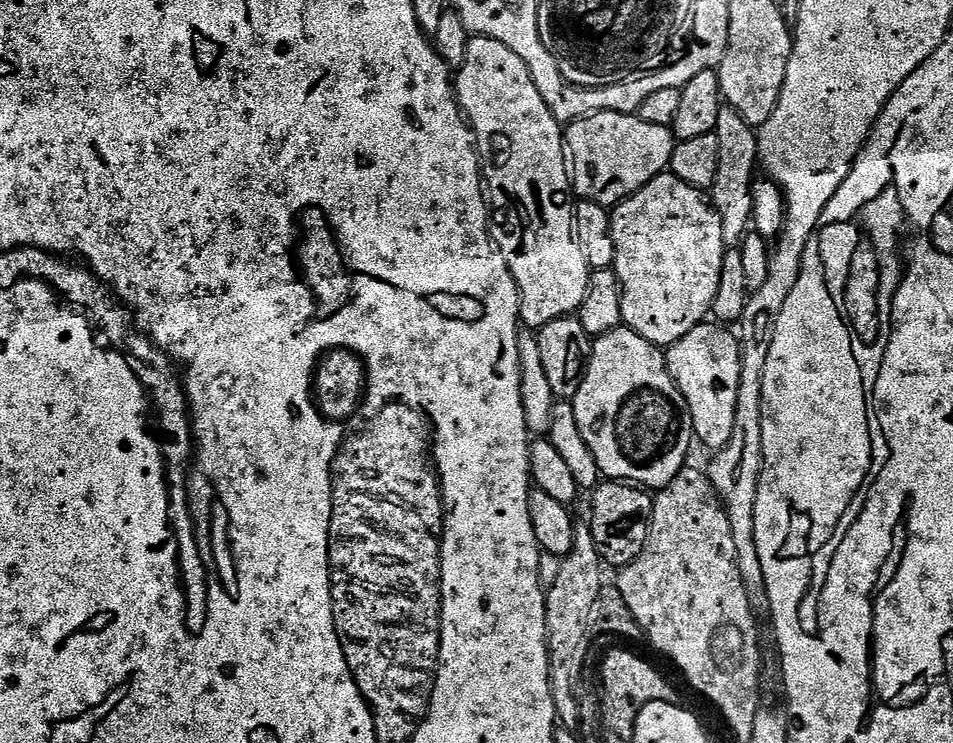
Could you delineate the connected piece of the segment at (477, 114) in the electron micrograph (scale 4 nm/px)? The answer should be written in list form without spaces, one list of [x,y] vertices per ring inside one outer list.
[[[473,35],[469,39],[464,65],[458,69],[458,96],[479,139],[488,140],[492,165],[486,168],[487,183],[491,187],[493,184],[512,203],[512,216],[520,231],[520,244],[514,245],[510,251],[508,265],[512,267],[516,285],[520,287],[520,319],[523,327],[539,330],[558,318],[579,313],[588,293],[590,269],[578,239],[578,204],[574,199],[574,180],[566,155],[565,129],[543,100],[526,62],[493,37]]]

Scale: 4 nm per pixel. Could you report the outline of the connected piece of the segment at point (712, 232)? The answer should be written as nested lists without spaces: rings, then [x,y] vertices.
[[[661,174],[627,200],[615,205],[612,236],[616,242],[614,271],[622,290],[622,324],[657,346],[677,344],[682,337],[705,323],[718,294],[724,265],[722,218],[711,199],[701,189],[682,182],[671,174]]]

